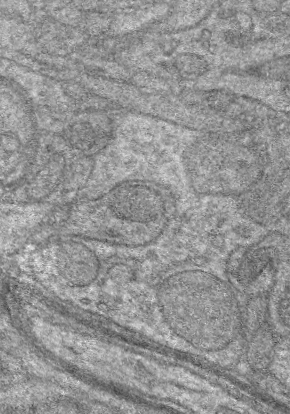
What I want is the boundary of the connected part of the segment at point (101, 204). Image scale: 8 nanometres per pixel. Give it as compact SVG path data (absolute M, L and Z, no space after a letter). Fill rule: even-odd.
M127 181L98 199L75 201L70 205L67 222L56 231L55 237L74 235L126 246L145 245L154 241L163 232L174 212L175 199L167 188L150 181Z

